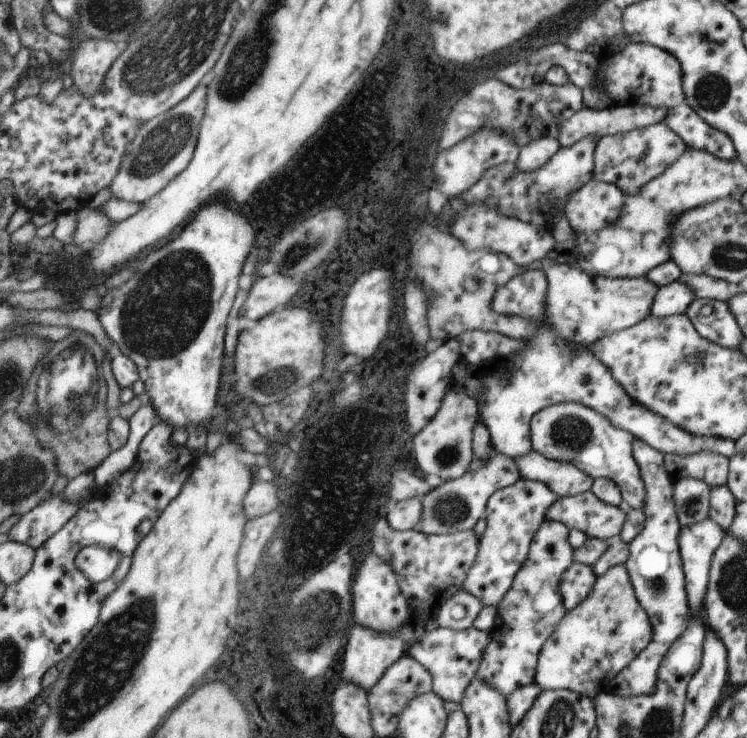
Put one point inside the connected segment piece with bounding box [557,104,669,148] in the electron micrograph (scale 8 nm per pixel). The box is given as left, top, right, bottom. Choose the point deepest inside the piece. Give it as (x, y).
(620, 119)

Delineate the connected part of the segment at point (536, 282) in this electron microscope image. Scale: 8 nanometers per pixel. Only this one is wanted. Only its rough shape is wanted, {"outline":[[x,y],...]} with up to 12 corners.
{"outline":[[527,268],[493,296],[497,314],[541,318],[547,276]]}

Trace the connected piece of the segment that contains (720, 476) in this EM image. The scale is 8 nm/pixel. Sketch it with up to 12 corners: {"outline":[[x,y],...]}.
{"outline":[[663,454],[671,482],[693,478],[727,484],[729,458]]}

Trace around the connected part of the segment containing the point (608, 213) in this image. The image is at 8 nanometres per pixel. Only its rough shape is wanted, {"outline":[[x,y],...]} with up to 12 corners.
{"outline":[[589,180],[565,204],[571,232],[593,234],[621,216],[625,194]]}

